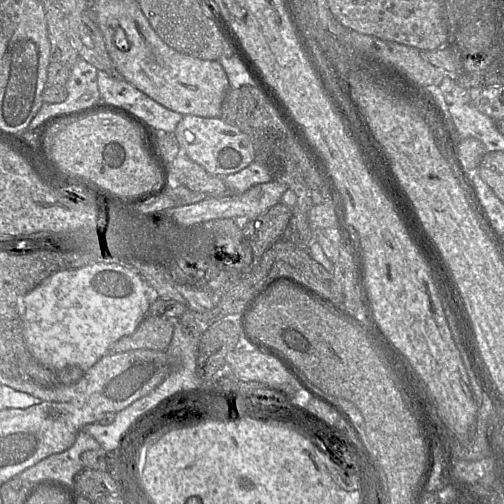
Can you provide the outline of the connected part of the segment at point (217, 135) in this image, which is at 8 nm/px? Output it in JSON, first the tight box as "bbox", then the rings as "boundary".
{"bbox":[174,115,255,177],"boundary":[[[183,115],[174,134],[187,157],[211,175],[224,177],[234,174],[255,161],[255,149],[250,137],[219,117]]]}

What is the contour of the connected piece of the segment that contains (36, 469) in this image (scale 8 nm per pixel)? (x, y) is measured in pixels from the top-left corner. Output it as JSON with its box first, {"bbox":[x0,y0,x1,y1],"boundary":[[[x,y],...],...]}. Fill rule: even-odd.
{"bbox":[19,431,100,494],"boundary":[[[79,431],[73,445],[60,453],[49,455],[23,470],[19,479],[29,481],[30,486],[49,483],[62,486],[69,494],[76,494],[74,475],[83,469],[80,456],[84,451],[99,450],[100,444],[89,434]]]}

